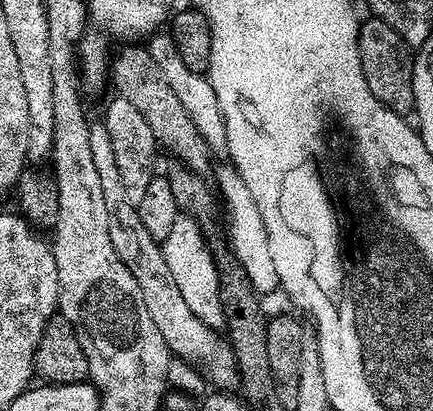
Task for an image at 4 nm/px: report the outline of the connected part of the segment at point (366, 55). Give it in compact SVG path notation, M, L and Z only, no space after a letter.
M374 16L364 17L359 23L359 55L361 56L361 72L365 72L365 84L369 84L369 92L381 104L385 104L393 112L407 116L415 109L413 100L413 50L404 38L385 20Z

